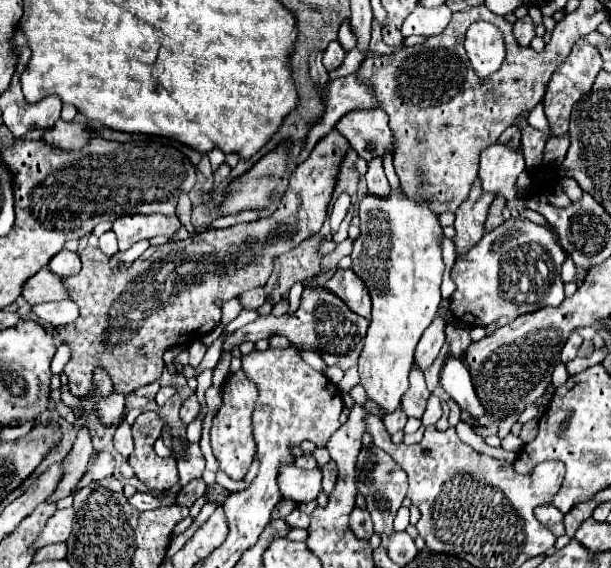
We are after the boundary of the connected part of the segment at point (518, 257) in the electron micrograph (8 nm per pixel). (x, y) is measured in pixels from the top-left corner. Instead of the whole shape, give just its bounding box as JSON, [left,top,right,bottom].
[450,222,566,326]

